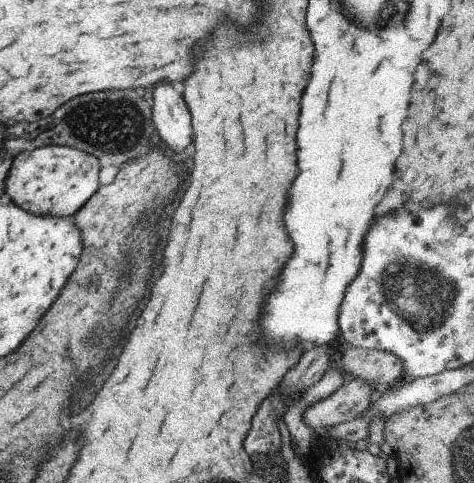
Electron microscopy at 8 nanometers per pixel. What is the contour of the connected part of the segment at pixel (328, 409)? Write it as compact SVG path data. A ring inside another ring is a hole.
M347 377L327 398L308 406L302 413L302 421L318 433L341 422L351 422L369 410L375 391L367 382Z

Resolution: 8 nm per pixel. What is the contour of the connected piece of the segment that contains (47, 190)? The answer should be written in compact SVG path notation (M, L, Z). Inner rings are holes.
M63 145L39 146L19 152L3 178L3 192L15 206L35 216L70 217L98 190L99 161L95 156Z

